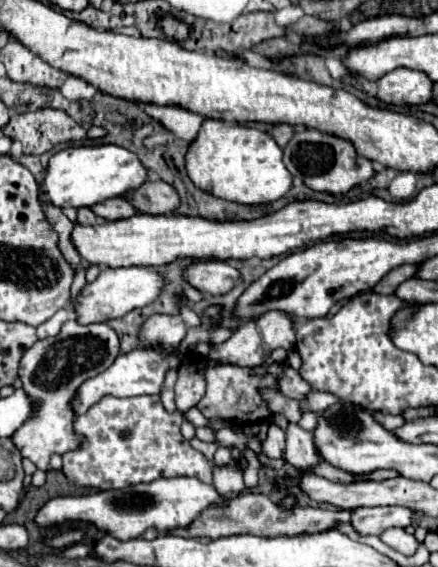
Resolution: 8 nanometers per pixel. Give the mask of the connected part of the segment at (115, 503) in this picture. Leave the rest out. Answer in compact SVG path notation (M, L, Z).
M173 477L155 479L151 483L137 483L117 491L99 491L83 497L55 497L37 511L35 523L39 527L91 523L119 541L129 541L141 537L151 527L155 527L159 533L169 533L177 527L189 527L205 509L225 507L227 503L227 497L223 497L213 485L203 483L197 477Z

